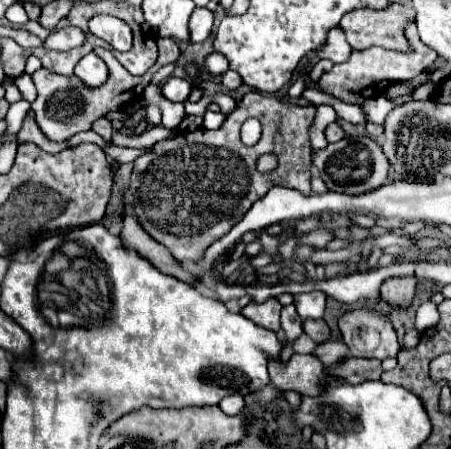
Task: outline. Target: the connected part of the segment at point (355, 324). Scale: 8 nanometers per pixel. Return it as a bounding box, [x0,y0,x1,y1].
[339,309,399,357]

